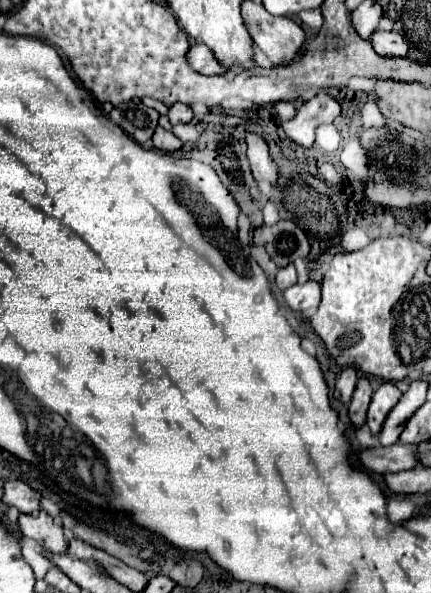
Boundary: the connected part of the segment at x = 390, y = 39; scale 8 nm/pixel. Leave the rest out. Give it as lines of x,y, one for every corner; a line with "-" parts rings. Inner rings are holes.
400,30
374,32
370,36
370,42
372,42
376,54
388,56
388,58
404,58
408,54
408,48
410,48

